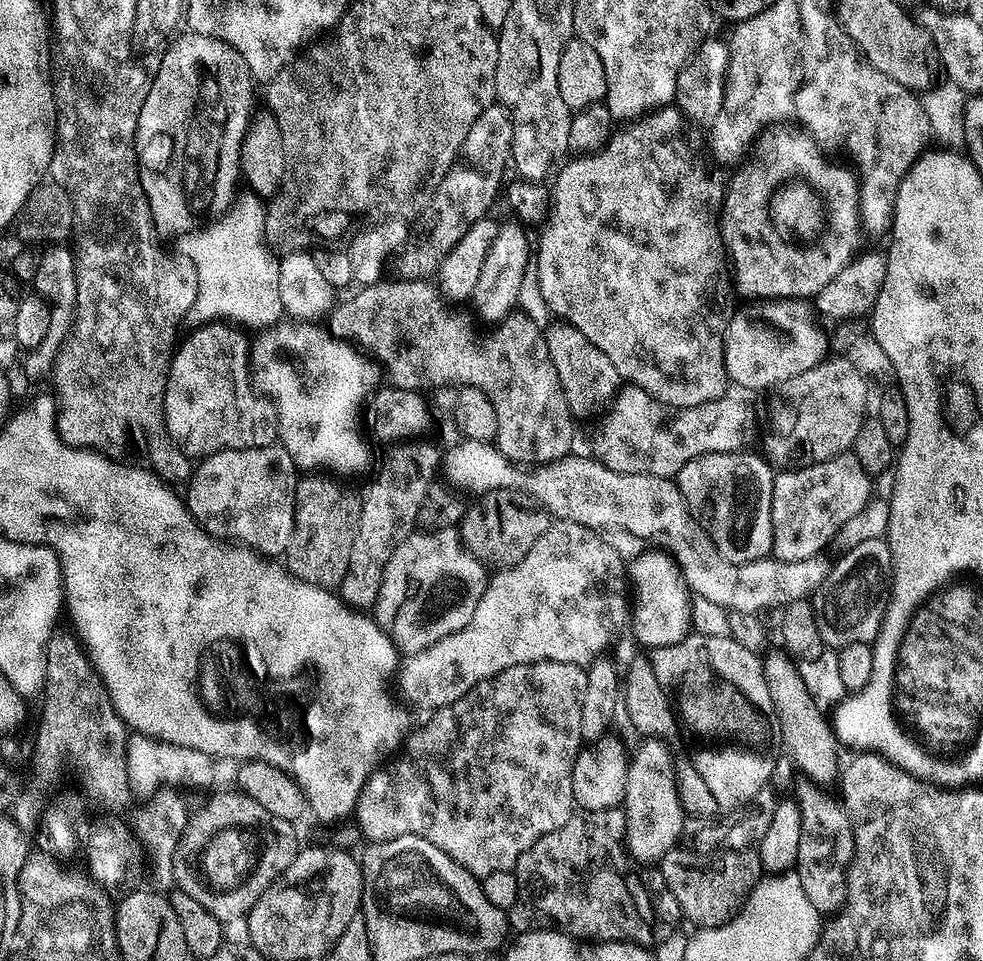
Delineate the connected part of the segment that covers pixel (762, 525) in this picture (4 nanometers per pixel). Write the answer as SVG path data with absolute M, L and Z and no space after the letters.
M748 451L702 454L686 462L674 478L689 514L712 540L718 554L731 564L745 564L772 556L774 468Z

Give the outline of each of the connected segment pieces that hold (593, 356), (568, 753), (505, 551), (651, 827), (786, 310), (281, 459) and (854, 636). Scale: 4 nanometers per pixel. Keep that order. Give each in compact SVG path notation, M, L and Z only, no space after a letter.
M549 323L543 335L550 362L554 362L554 370L558 370L558 382L562 382L562 394L566 394L566 406L570 406L573 417L580 421L587 416L598 415L604 407L607 409L622 387L618 370L614 370L614 362L610 362L610 358L606 358L606 354L602 354L590 338L569 324Z
M534 662L533 664L519 664L502 670L490 680L483 680L475 684L458 702L450 702L446 706L435 709L432 716L424 725L417 727L409 735L403 745L401 760L393 759L376 769L372 776L364 784L360 791L360 797L356 803L354 821L360 827L360 832L365 836L365 841L373 844L381 844L394 838L403 836L417 836L426 838L438 850L450 854L454 862L461 864L470 874L477 878L483 878L486 874L495 874L498 870L515 869L518 858L538 838L550 834L550 830L558 830L558 826L566 826L574 815L574 801L572 799L572 775L574 774L574 762L582 747L584 735L582 734L582 694L586 690L586 671L581 665L570 662Z
M503 488L490 490L479 497L477 504L469 503L464 513L464 519L458 525L464 547L480 559L485 566L499 570L509 568L530 551L530 546L546 534L550 523L550 513L527 492L519 488Z
M644 738L637 746L636 752L631 753L626 778L626 794L624 795L624 835L626 848L633 861L652 860L658 862L664 855L681 843L680 835L684 832L684 808L680 805L682 792L678 787L676 769L674 767L674 752L664 740L660 738Z
M795 300L783 302L764 302L759 305L760 312L753 316L736 316L727 321L722 333L722 363L724 373L733 385L740 388L753 388L760 392L763 388L775 389L784 381L798 374L806 374L819 364L828 352L828 336L817 330L812 322L813 313L808 313L809 305Z
M271 444L265 448L222 450L203 457L195 465L187 481L186 503L192 516L211 536L225 542L235 542L269 558L280 558L287 553L296 521L296 482L298 469L292 455L283 448Z
M870 538L858 546L841 551L829 567L828 577L811 597L812 609L818 622L818 634L829 649L839 650L855 643L871 645L888 612L892 587L892 555L887 539Z

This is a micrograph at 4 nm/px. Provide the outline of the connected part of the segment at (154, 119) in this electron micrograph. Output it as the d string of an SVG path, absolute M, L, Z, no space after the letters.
M191 30L185 31L185 33L185 36L183 34L177 35L168 45L166 54L162 58L162 66L158 66L158 74L150 86L150 94L146 94L146 103L142 106L142 114L138 114L138 126L136 127L136 167L140 170L142 190L146 194L146 202L150 202L150 214L156 227L157 237L160 238L164 238L164 236L187 237L189 234L195 233L201 227L202 222L209 218L220 218L233 207L238 196L236 183L239 182L240 184L242 180L240 151L244 146L244 137L249 132L249 125L254 120L254 112L252 114L254 81L252 72L246 66L242 54L218 38L210 38L206 34L198 34Z

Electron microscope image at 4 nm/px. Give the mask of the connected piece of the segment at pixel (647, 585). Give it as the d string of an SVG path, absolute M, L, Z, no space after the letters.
M649 550L629 563L628 578L632 597L630 632L633 639L648 650L674 645L684 640L691 623L691 601L687 585L675 561L667 553Z

